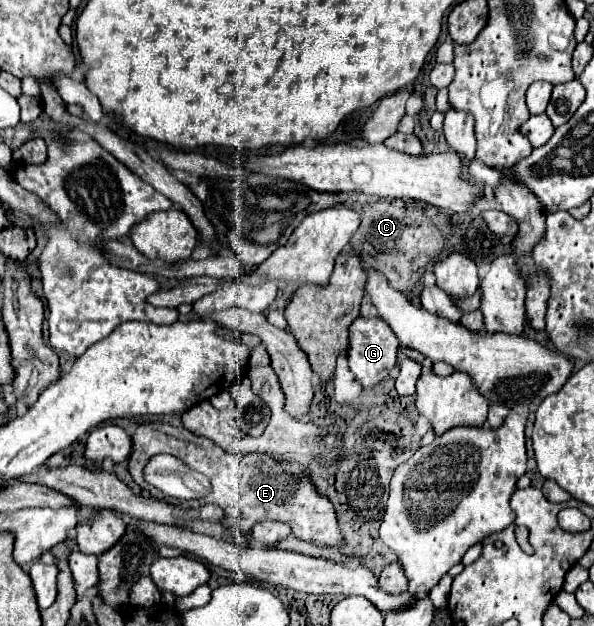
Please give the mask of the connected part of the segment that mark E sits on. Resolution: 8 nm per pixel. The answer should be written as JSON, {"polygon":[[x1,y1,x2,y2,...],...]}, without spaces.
{"polygon":[[160,422,140,424,133,433,132,440,133,451,128,461,130,474,138,486,150,490,150,494,156,498,162,498,164,494,154,486,150,486,148,482,144,482,144,468,148,460,156,454,172,454,178,460,182,460,188,468,210,478,212,484,210,494,196,500,184,500,184,502,178,500,174,504,180,504,184,508,198,508,202,504,214,502,224,508,226,526,212,524,212,522,188,522,186,526,190,530,224,538,224,534,250,534,256,522,278,520,290,524,292,534,296,538,304,538,306,542,316,542,320,546,344,546,344,538,336,522,334,506,330,504,328,498,316,492,310,478,304,474,304,466,300,464,286,466,272,454,244,454,244,456,228,454,208,438,196,436,182,426,174,428,170,424,160,424]]}

